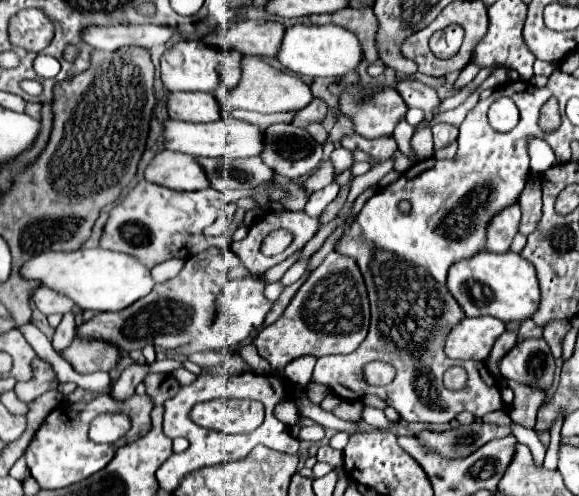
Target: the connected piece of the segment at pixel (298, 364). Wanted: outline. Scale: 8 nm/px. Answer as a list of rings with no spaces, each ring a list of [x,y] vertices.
[[[303,356],[303,358],[293,360],[291,364],[287,364],[287,368],[285,368],[285,372],[283,372],[283,378],[285,378],[285,380],[289,380],[291,384],[301,382],[301,386],[305,388],[305,386],[307,386],[307,382],[311,380],[315,360],[317,360],[315,356]]]

